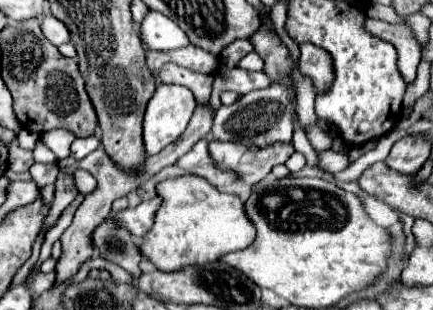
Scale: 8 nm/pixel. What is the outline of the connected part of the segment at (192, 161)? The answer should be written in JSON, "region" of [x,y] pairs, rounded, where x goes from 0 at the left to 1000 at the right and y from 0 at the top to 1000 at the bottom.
{"region":[[[480,448],[457,455],[430,500],[420,500],[406,519],[411,539],[420,539],[425,552],[471,571],[476,584],[485,584],[494,603],[522,603],[536,584],[545,584],[545,565],[531,552],[513,552],[503,539],[494,539],[485,500],[480,500]]]}

